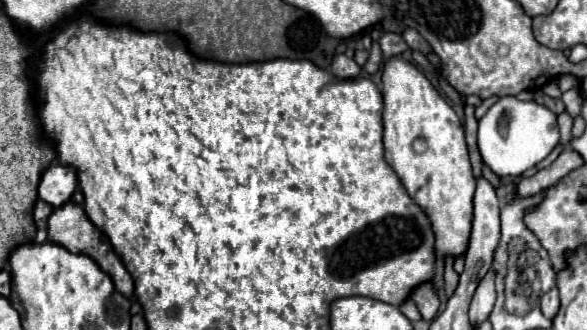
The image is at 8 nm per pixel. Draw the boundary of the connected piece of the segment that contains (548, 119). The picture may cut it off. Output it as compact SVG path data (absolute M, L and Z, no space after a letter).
M501 96L479 120L479 152L483 156L483 162L499 178L505 176L517 178L523 172L535 168L551 154L551 150L557 144L559 144L557 114L553 114L549 108L533 100Z

